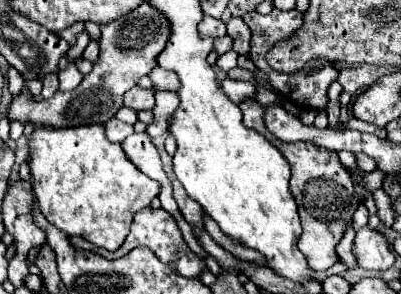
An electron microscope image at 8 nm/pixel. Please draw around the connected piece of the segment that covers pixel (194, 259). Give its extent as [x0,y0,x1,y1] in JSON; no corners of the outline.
[71,207,205,277]

